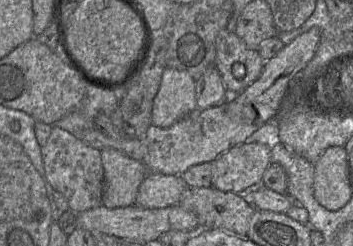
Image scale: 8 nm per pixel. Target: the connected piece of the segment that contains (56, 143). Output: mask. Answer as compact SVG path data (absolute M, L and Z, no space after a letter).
M53 126L47 142L41 147L41 155L49 183L54 190L65 196L72 212L79 213L102 204L104 169L101 150L85 144L68 131Z

